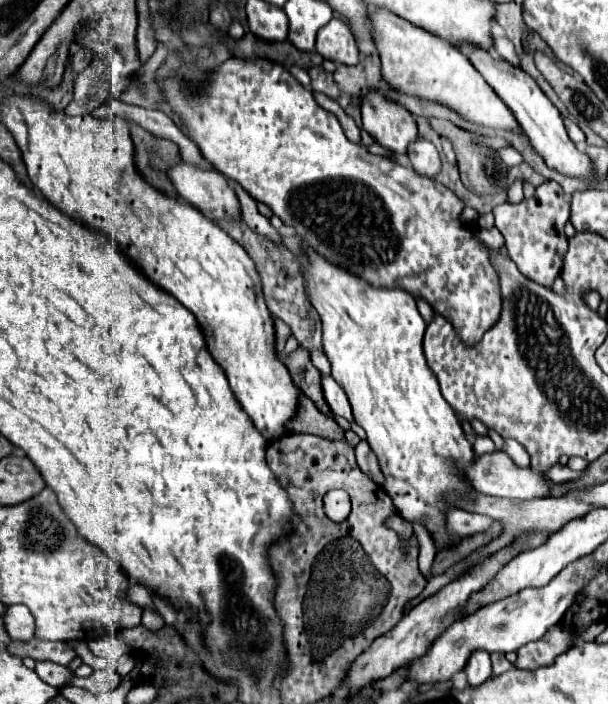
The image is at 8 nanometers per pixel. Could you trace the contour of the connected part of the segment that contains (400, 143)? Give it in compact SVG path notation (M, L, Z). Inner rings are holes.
M368 91L362 97L364 129L394 153L406 153L406 147L418 139L416 117L380 91Z

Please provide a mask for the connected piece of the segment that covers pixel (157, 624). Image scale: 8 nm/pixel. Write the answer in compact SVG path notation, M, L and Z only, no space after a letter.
M148 609L148 611L142 613L142 625L144 625L146 629L150 629L152 633L156 633L156 631L160 631L166 623L164 623L164 619L162 619L160 615L156 615L154 611Z

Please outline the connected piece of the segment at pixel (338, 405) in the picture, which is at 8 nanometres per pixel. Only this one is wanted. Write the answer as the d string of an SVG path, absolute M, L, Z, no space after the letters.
M322 375L322 391L324 391L324 399L328 401L332 413L352 421L352 407L348 403L346 391L334 381L332 375Z

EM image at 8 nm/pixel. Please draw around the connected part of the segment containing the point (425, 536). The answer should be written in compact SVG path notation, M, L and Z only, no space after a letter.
M410 521L410 523L414 527L414 535L416 535L418 549L420 549L420 555L418 555L420 571L426 579L430 579L430 567L432 567L432 561L434 561L434 555L436 555L436 543L422 523L418 523L418 521Z

